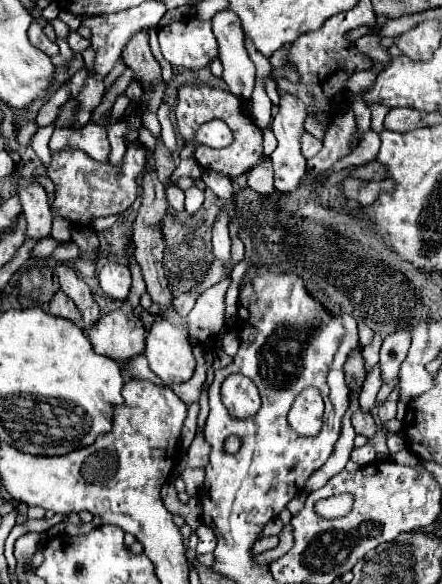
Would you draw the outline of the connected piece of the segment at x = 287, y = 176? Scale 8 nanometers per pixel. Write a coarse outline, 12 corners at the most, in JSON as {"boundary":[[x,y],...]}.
{"boundary":[[283,92],[271,130],[275,192],[293,192],[305,174],[299,138],[303,100]]}

